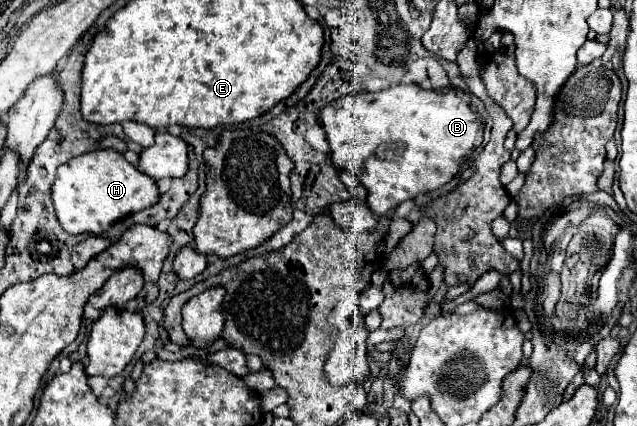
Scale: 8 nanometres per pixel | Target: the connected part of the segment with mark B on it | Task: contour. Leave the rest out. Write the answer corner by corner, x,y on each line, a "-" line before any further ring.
399,84
381,92
347,94
327,104
317,120
325,128
331,160
361,180
367,188
367,204
375,216
383,216
401,202
447,184
459,172
463,160
483,142
483,122
451,86
443,90
423,90
417,84

